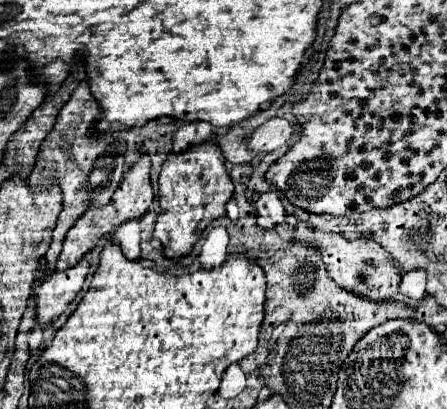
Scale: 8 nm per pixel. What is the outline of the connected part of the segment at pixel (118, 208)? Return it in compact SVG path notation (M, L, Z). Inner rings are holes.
M140 155L138 161L124 173L124 179L120 181L118 189L114 191L112 199L102 205L102 207L90 207L76 223L74 223L74 229L70 229L66 233L66 239L64 239L64 245L62 245L62 253L58 257L58 263L56 263L56 269L62 271L62 269L68 269L70 265L76 265L84 253L88 253L96 241L114 231L120 223L124 223L126 219L132 219L132 217L140 217L144 215L150 205L152 205L152 199L154 199L154 193L152 193L152 185L150 185L150 157L148 155Z

